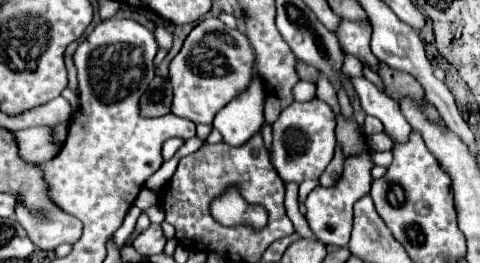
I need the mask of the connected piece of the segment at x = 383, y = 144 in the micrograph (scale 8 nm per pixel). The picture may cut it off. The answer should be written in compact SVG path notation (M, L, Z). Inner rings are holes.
M375 133L367 137L367 143L371 147L371 151L389 151L393 147L393 141L387 139L385 133Z

